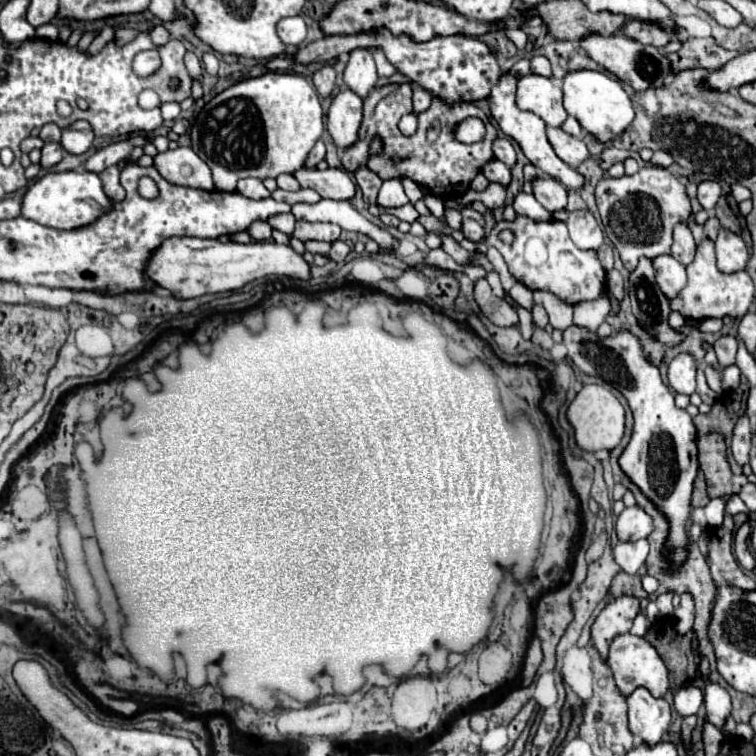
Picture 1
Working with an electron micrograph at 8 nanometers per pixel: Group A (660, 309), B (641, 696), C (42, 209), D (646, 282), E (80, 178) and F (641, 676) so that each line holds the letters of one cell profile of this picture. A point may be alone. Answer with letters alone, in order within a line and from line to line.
A D
B
C E
F

